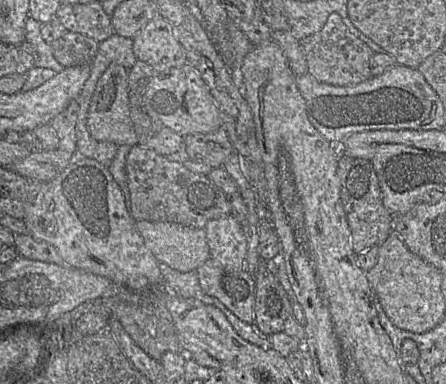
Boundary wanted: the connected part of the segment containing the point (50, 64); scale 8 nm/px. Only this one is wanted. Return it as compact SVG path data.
M33 17L26 19L25 41L30 47L34 67L48 68L56 73L62 71L62 66L54 57L51 44L47 43L41 35L41 23Z

